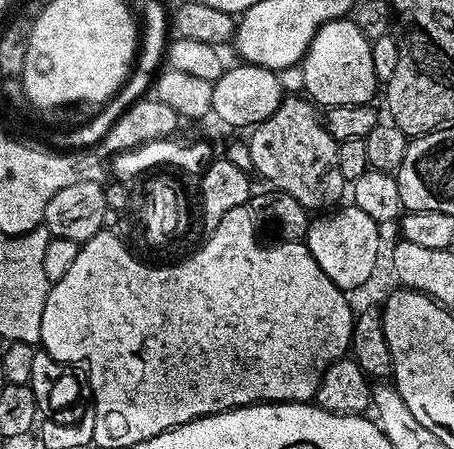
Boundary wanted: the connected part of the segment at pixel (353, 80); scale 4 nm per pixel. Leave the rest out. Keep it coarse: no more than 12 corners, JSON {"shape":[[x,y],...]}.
{"shape":[[348,17],[321,25],[299,71],[324,109],[372,103],[372,40]]}

